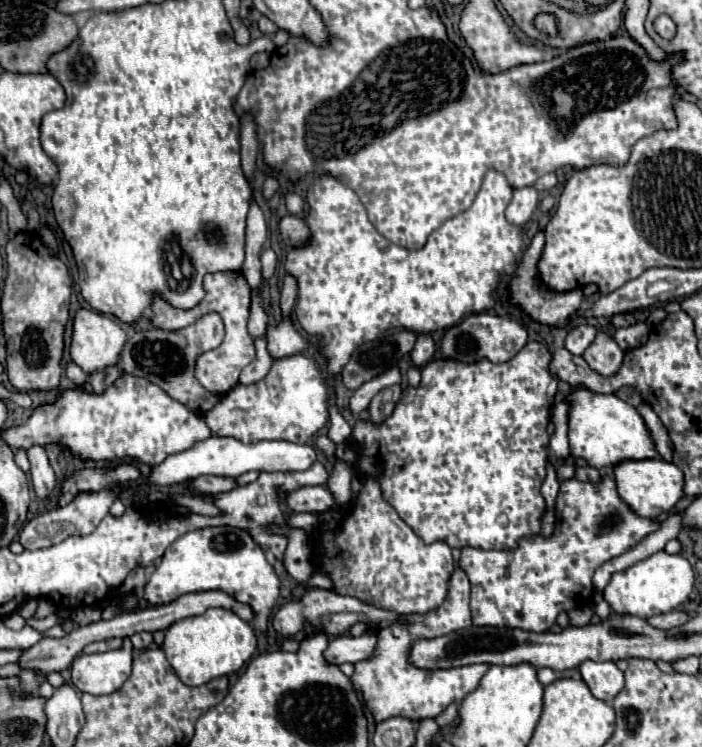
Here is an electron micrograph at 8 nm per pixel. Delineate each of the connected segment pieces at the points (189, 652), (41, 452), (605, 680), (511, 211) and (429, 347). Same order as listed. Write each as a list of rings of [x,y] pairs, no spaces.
[[[210,608],[208,612],[192,618],[184,618],[172,624],[166,630],[166,640],[162,650],[168,656],[168,662],[188,686],[202,686],[208,680],[230,676],[238,672],[256,650],[256,634],[248,622],[238,618],[232,610]]]
[[[32,446],[26,450],[28,460],[30,460],[30,474],[32,474],[32,486],[38,498],[48,498],[56,486],[56,476],[54,470],[48,462],[44,446]]]
[[[586,660],[580,664],[580,674],[592,696],[604,702],[612,702],[612,698],[624,688],[624,674],[614,662]]]
[[[532,186],[526,188],[516,188],[514,190],[514,198],[506,210],[506,216],[512,224],[526,224],[531,220],[534,212],[538,208],[538,192]]]
[[[426,334],[418,336],[418,340],[416,340],[416,344],[414,344],[414,350],[412,350],[412,354],[410,354],[414,366],[418,366],[418,368],[426,366],[426,364],[434,358],[434,352],[436,352],[434,340],[432,340],[430,336],[426,336]]]

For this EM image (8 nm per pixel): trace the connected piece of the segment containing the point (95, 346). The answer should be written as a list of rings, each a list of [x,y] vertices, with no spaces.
[[[78,310],[74,316],[74,334],[72,334],[72,360],[90,376],[92,372],[100,372],[112,364],[120,362],[120,352],[126,344],[126,332],[108,316],[102,316],[94,310]]]

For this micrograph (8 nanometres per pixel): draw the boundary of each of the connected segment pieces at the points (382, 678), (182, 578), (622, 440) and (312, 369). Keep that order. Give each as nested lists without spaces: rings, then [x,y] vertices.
[[[456,566],[450,576],[450,586],[444,604],[426,612],[426,614],[404,614],[396,624],[388,628],[378,628],[376,648],[368,660],[354,664],[352,686],[358,686],[362,692],[364,704],[370,712],[378,712],[378,722],[388,720],[392,716],[406,716],[410,720],[424,720],[440,716],[450,702],[462,702],[466,694],[476,690],[480,678],[488,670],[488,664],[470,664],[462,668],[448,670],[422,670],[410,662],[412,644],[416,640],[432,640],[444,634],[460,632],[472,626],[470,614],[470,580],[466,572]]]
[[[230,526],[202,528],[188,532],[170,544],[144,586],[144,598],[152,606],[162,606],[176,600],[176,596],[208,590],[226,592],[234,600],[240,600],[240,604],[248,604],[254,612],[253,627],[264,632],[280,596],[280,580],[268,564],[264,550],[246,530]]]
[[[576,388],[568,396],[570,408],[570,454],[584,458],[594,468],[614,468],[626,460],[656,458],[656,444],[648,432],[638,410],[614,394],[592,394],[584,388]]]
[[[296,354],[274,362],[270,374],[254,384],[238,384],[204,416],[212,436],[236,438],[244,444],[288,440],[306,444],[328,420],[328,388],[314,360]]]

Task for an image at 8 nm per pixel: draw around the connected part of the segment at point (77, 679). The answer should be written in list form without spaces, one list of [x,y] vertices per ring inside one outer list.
[[[126,640],[120,650],[76,656],[72,662],[72,684],[80,692],[88,692],[94,696],[112,694],[124,684],[124,680],[128,680],[130,672],[132,672],[132,644]]]

